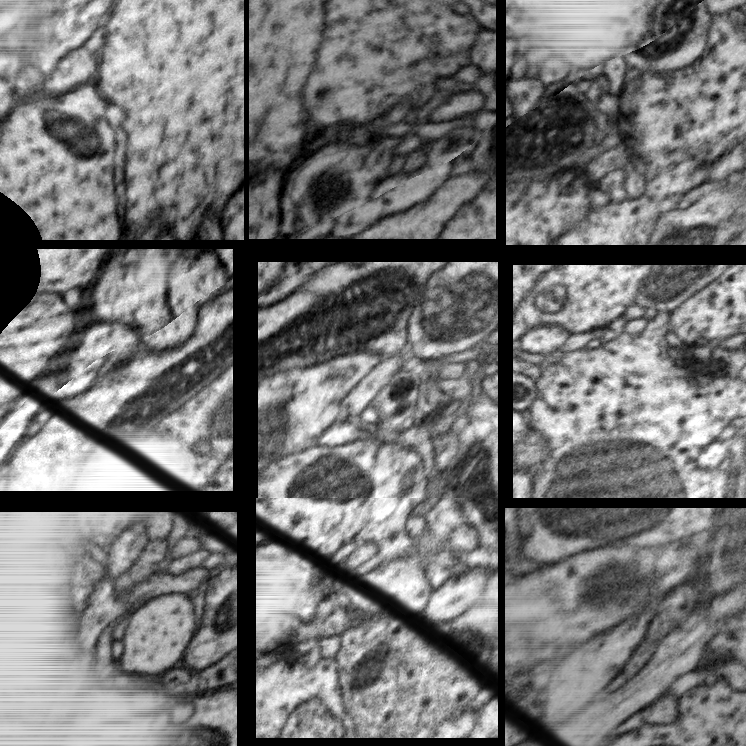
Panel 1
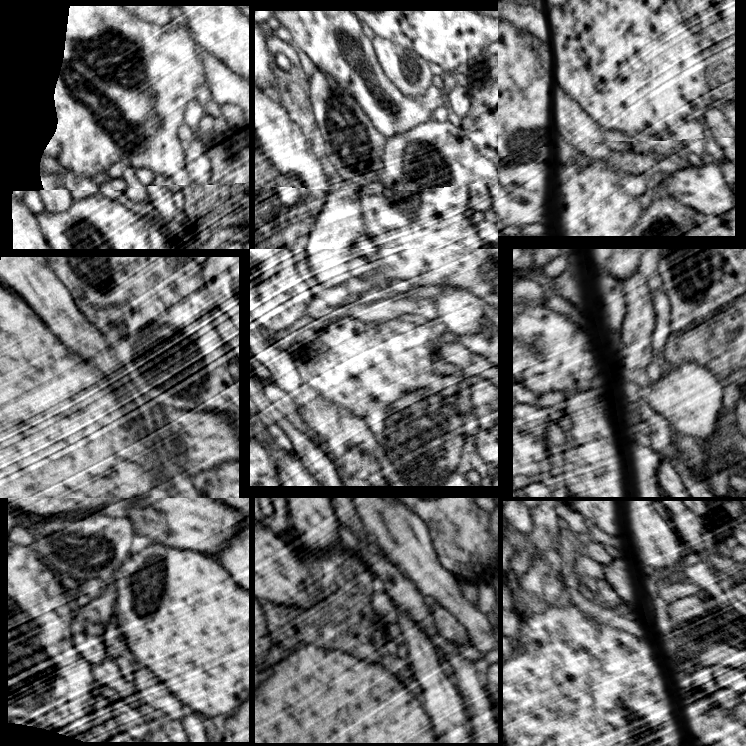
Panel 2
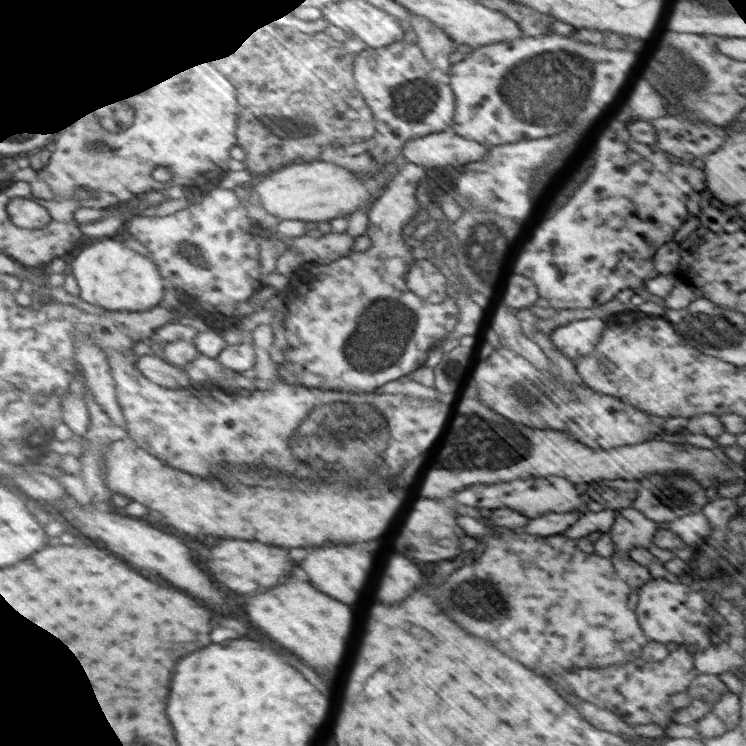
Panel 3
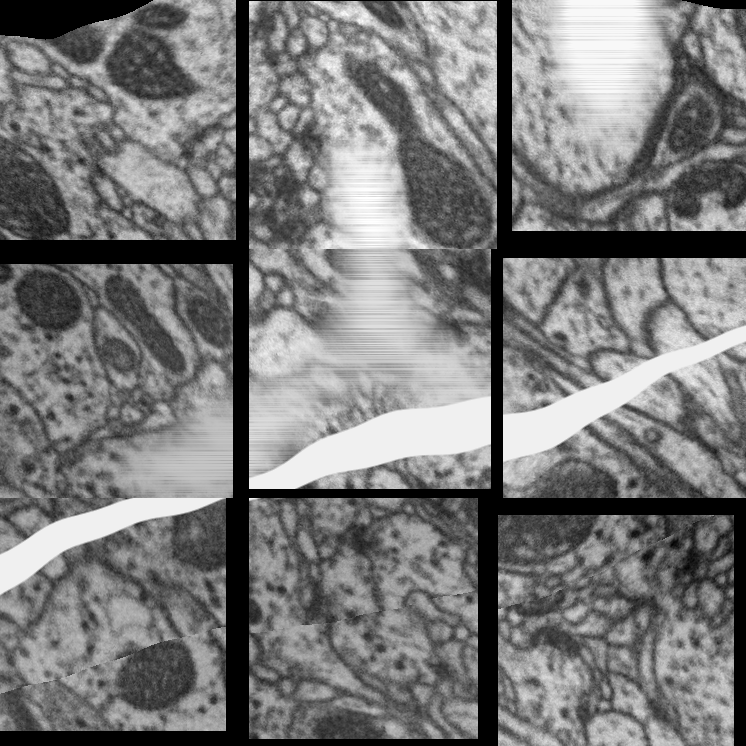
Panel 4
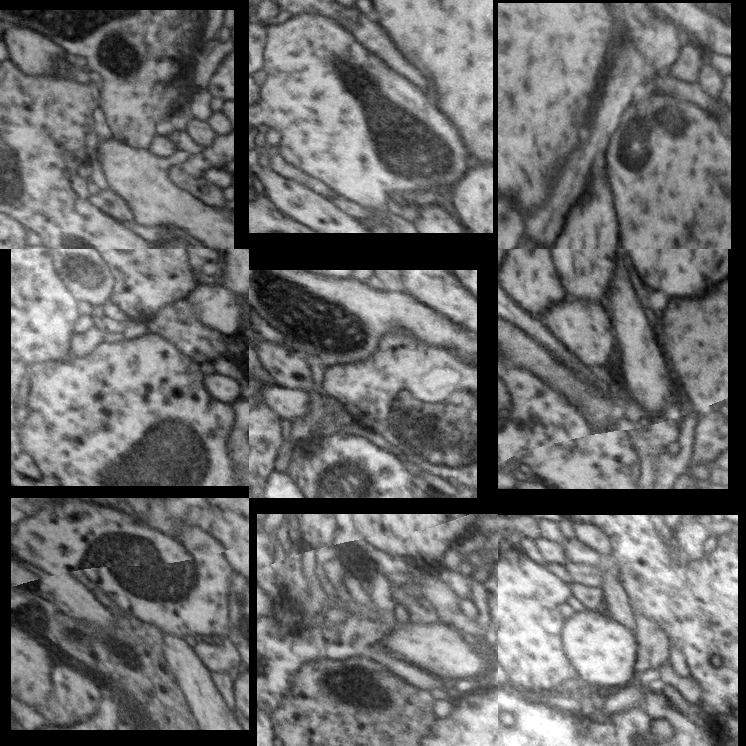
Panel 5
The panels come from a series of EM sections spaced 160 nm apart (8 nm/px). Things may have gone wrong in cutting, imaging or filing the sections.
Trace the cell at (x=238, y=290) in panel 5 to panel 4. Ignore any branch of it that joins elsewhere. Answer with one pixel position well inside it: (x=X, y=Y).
(x=215, y=214)

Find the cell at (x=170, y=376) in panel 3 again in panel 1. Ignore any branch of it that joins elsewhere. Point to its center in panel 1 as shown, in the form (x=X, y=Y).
(x=125, y=552)

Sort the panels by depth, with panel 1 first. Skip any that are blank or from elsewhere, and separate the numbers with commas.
1, 3, 5, 4, 2

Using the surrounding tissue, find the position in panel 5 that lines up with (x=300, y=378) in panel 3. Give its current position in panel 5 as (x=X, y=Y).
(x=437, y=489)

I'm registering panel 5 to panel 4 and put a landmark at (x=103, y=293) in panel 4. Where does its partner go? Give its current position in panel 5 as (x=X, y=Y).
(x=52, y=239)

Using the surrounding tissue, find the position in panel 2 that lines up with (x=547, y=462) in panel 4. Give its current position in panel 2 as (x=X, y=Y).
(x=380, y=425)

